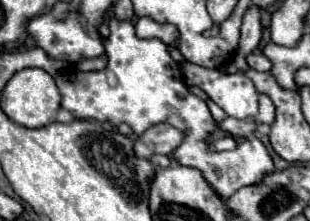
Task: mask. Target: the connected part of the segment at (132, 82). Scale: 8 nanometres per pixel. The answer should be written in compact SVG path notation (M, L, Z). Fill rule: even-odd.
M112 17L108 21L108 27L110 35L102 39L104 55L108 57L108 65L104 69L68 69L56 75L56 85L60 89L64 109L68 109L76 119L98 119L110 121L112 125L128 123L138 135L156 123L170 123L178 129L184 129L188 137L184 137L182 145L174 151L174 157L180 165L200 169L206 181L222 197L230 197L236 189L252 185L260 181L266 173L274 171L274 163L266 147L254 135L238 141L238 147L232 151L210 151L204 139L212 131L216 131L216 123L208 111L208 105L188 91L182 79L180 65L170 57L168 45L160 39L138 39L132 21ZM230 169L236 173L236 181L230 179Z

